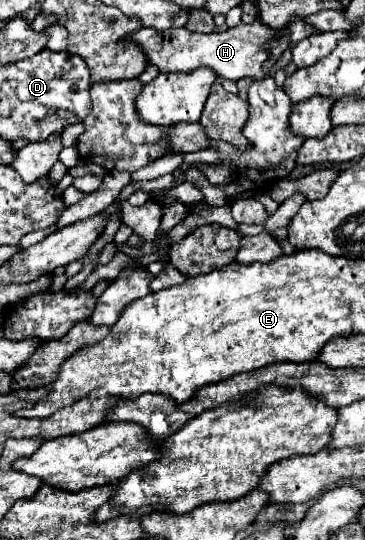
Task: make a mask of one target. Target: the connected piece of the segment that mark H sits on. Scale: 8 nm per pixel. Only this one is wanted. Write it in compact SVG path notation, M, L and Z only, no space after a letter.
M261 22L253 24L239 24L225 32L211 32L211 34L197 34L189 32L187 28L169 28L165 32L141 28L137 34L129 36L129 41L140 45L147 56L147 62L157 66L159 72L193 72L199 66L205 66L215 72L219 78L239 80L239 78L263 78L263 62L267 60L267 52L261 50L261 42L265 38L275 38L281 34L273 34Z

